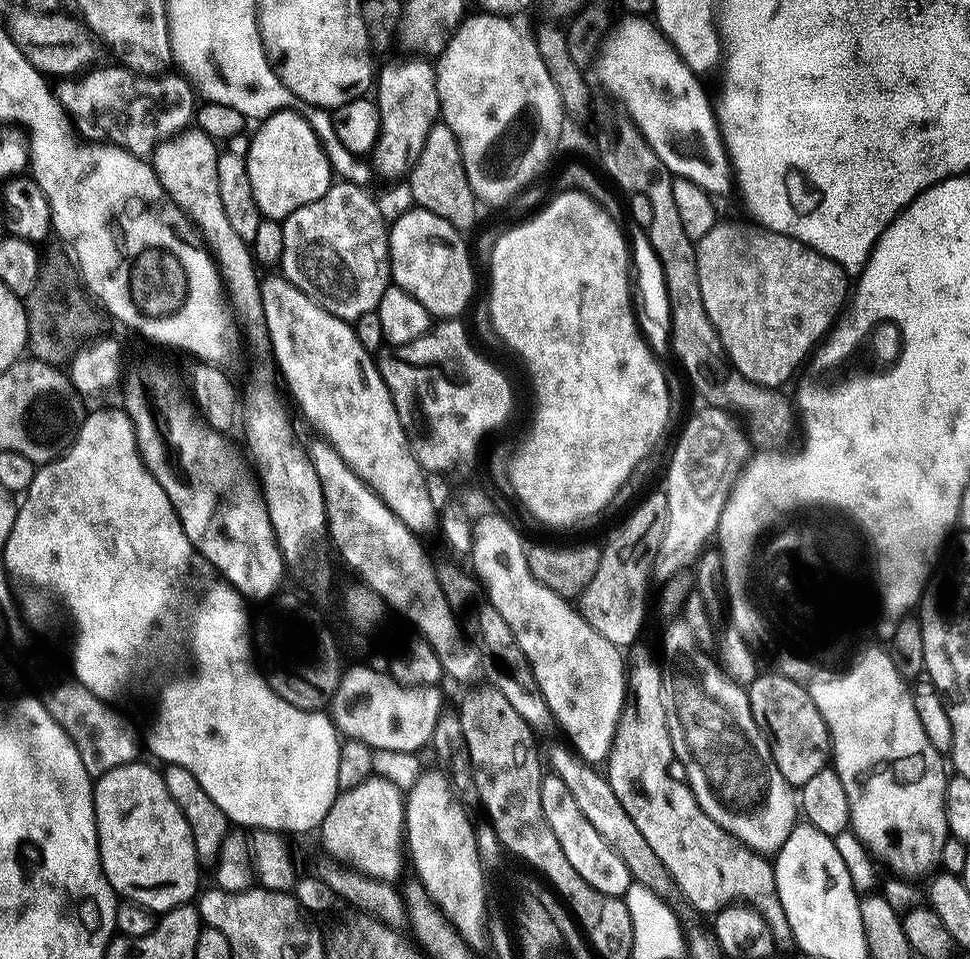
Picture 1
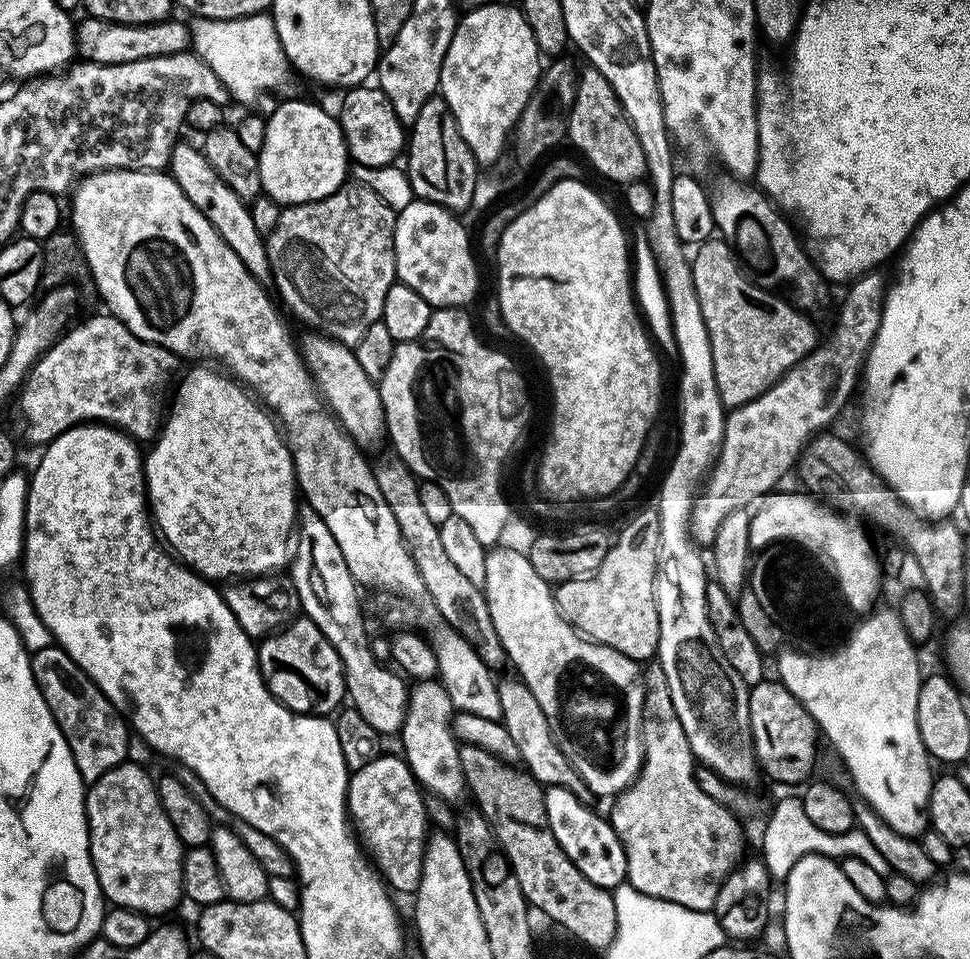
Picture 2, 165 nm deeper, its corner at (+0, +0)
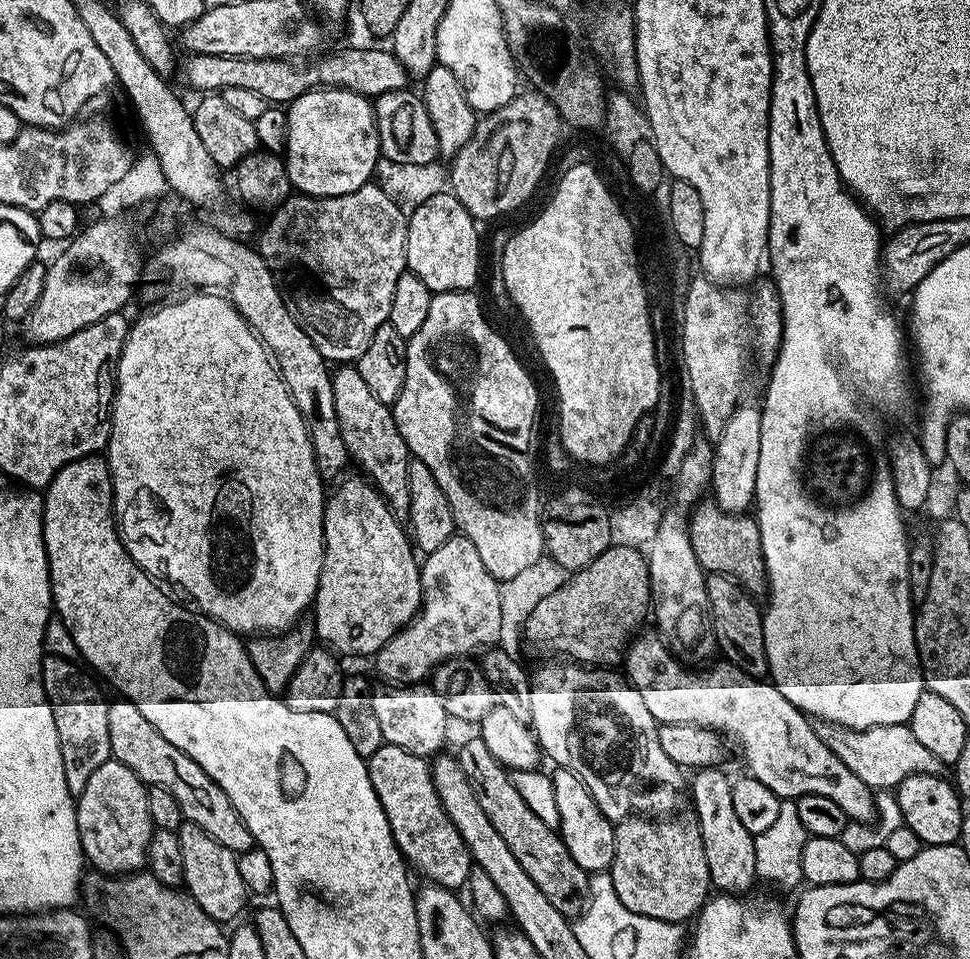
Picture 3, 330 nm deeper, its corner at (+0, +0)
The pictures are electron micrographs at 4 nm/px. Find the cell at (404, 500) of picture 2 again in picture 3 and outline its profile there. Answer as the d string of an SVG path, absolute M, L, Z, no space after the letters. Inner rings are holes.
M344 362L340 369L332 372L334 390L334 414L338 418L338 430L342 430L342 442L349 457L361 473L372 481L372 485L382 494L390 510L398 518L407 517L410 510L410 453L402 434L392 417L389 405L378 402L374 393L366 387L362 374L351 363Z

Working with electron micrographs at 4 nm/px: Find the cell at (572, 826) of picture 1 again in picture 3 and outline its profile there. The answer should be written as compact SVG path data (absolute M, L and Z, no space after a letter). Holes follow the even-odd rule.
M556 768L551 778L560 819L558 831L566 850L570 850L570 858L574 858L574 862L578 862L578 866L582 866L582 870L589 874L608 872L614 862L616 829L613 821L608 820L602 810L598 810L590 790L586 790L578 774L565 768Z

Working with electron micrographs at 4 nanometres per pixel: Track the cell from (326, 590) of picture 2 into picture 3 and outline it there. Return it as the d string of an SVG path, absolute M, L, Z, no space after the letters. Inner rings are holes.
M424 682L384 687L388 688L377 687L372 694L374 711L380 722L384 743L402 746L402 750L415 756L435 757L448 740L450 717L443 706L443 698Z

